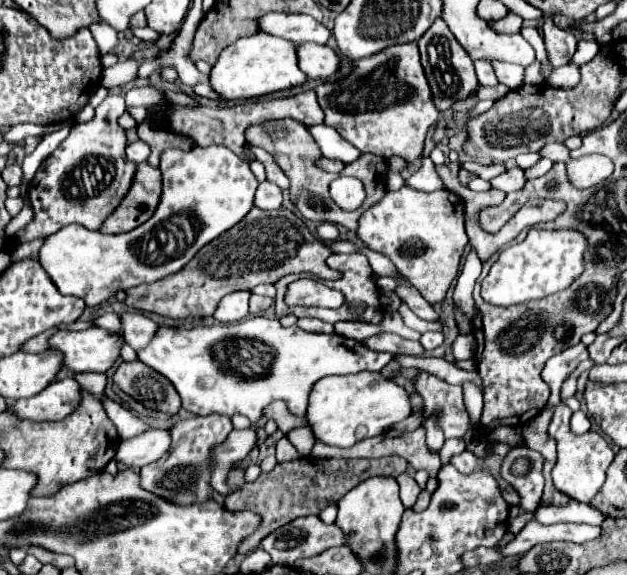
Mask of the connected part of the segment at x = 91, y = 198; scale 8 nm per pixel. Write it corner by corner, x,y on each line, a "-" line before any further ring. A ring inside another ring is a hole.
110,94
96,108
96,114
86,124
74,124
70,136
42,162
30,188
28,200
34,210
34,218
22,230
18,240
34,240
50,236
68,224
80,224
88,230
98,230
104,218
114,212
124,194
130,188
136,164
124,156
126,132
118,124
118,116
124,112
124,98
-
100,186
110,186
100,192

